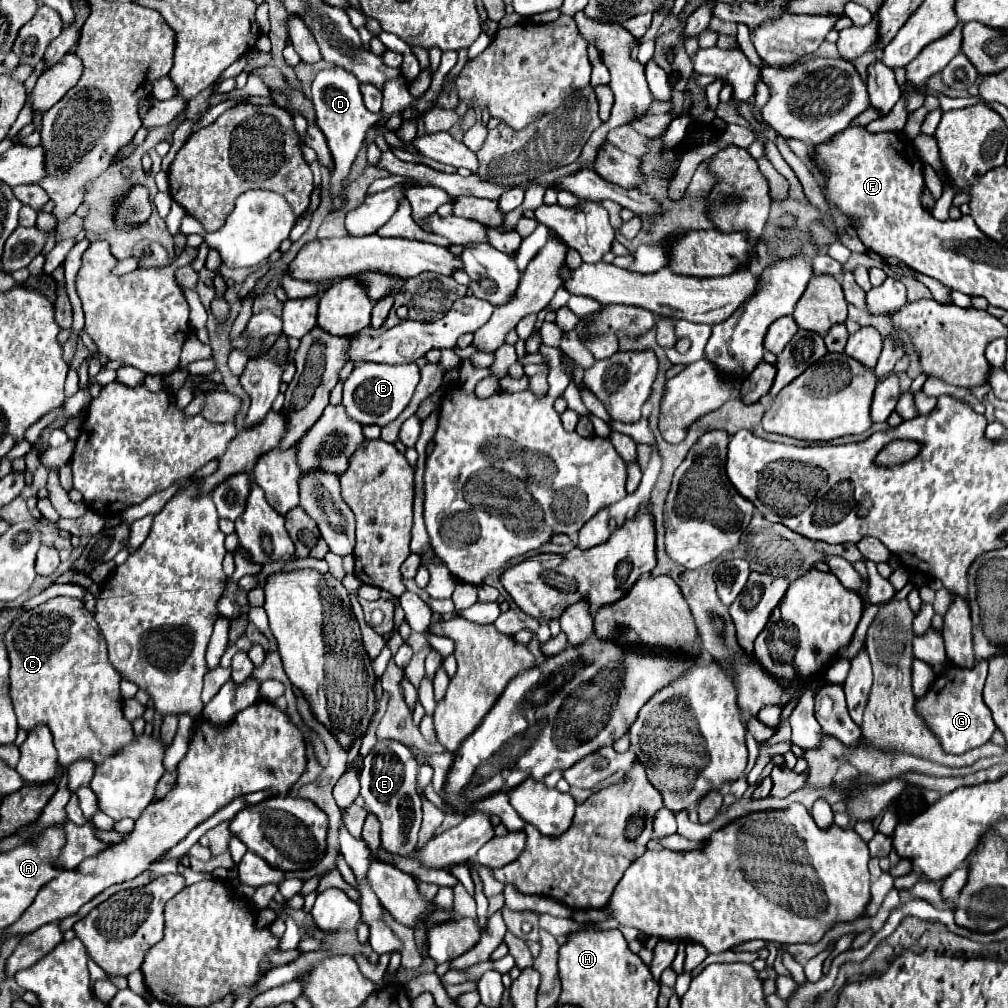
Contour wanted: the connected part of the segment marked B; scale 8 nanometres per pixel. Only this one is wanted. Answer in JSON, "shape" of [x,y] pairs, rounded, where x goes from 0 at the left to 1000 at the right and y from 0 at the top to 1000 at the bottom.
{"shape":[[[361,359],[361,361],[353,363],[349,367],[349,371],[345,373],[345,377],[341,379],[339,403],[359,423],[363,423],[363,421],[383,423],[385,419],[393,417],[395,411],[405,403],[415,379],[417,379],[417,367],[411,359],[391,361],[391,363]]]}

